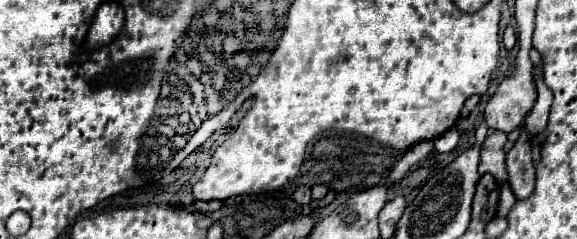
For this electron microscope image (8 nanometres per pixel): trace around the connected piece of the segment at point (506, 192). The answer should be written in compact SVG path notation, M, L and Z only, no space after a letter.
M502 186L500 188L500 204L498 204L498 216L506 218L508 216L508 210L512 208L512 204L516 202L516 196L514 192L510 190L510 186Z

